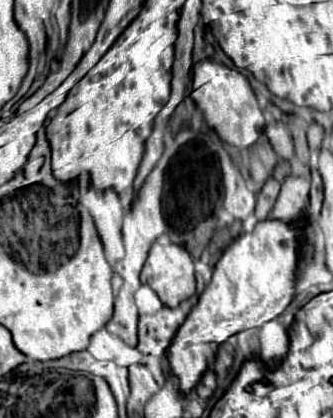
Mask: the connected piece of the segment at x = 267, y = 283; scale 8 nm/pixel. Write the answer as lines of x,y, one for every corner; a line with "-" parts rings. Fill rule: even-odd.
259,221
251,233
243,233
225,249
213,269
211,283
205,287
197,305
165,351
169,373
177,379
179,391
185,397
213,365
221,341
227,341
239,331
261,327
287,309
295,293
295,267
295,233
293,227
283,221

